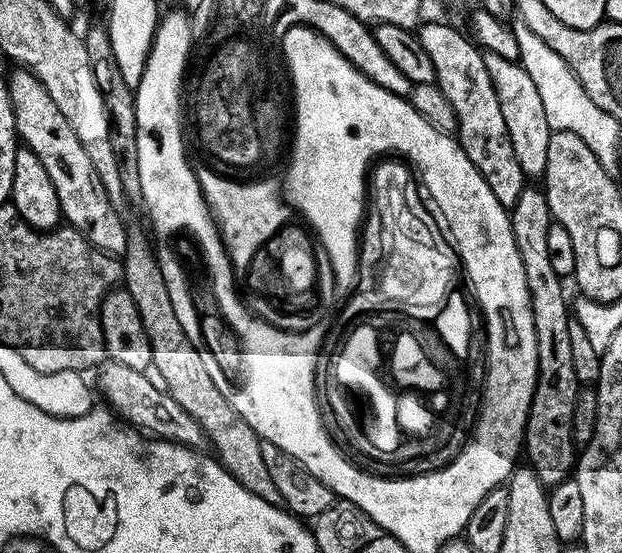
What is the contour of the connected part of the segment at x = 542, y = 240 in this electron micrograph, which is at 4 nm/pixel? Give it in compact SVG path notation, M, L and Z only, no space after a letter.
M524 186L515 207L510 208L511 228L517 249L521 253L521 265L525 269L525 281L529 285L533 325L537 337L537 377L531 408L527 414L525 432L525 459L537 473L542 486L558 488L563 478L572 474L577 462L577 444L571 426L575 403L579 399L581 384L573 373L573 352L569 342L569 299L563 292L564 280L553 273L549 261L548 238L552 225L547 192L542 186Z

